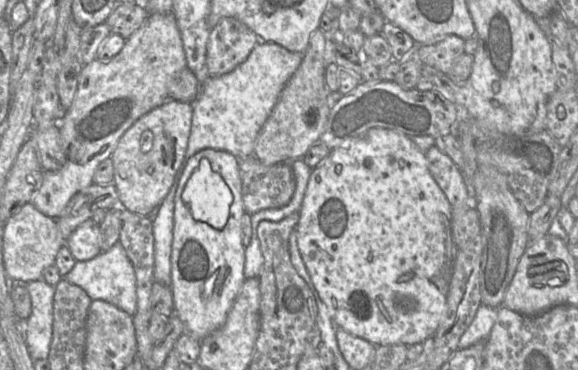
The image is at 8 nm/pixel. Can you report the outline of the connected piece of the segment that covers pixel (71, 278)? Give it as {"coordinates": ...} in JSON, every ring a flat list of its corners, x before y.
{"coordinates":[[120,241,116,242,109,250,101,252,90,260,76,261,73,269,63,278,69,283,84,289,92,300,107,301,132,317,136,313,137,286,135,271]]}

